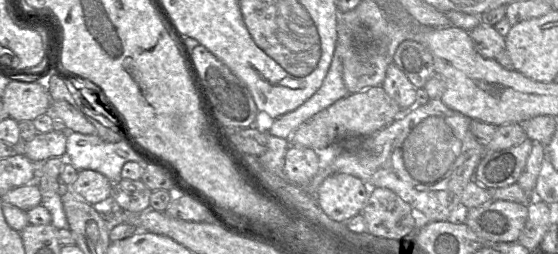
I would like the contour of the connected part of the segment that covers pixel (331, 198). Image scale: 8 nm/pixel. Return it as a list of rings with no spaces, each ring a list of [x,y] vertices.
[[[337,173],[324,179],[316,191],[316,199],[331,219],[344,222],[364,208],[371,188],[360,178]]]

